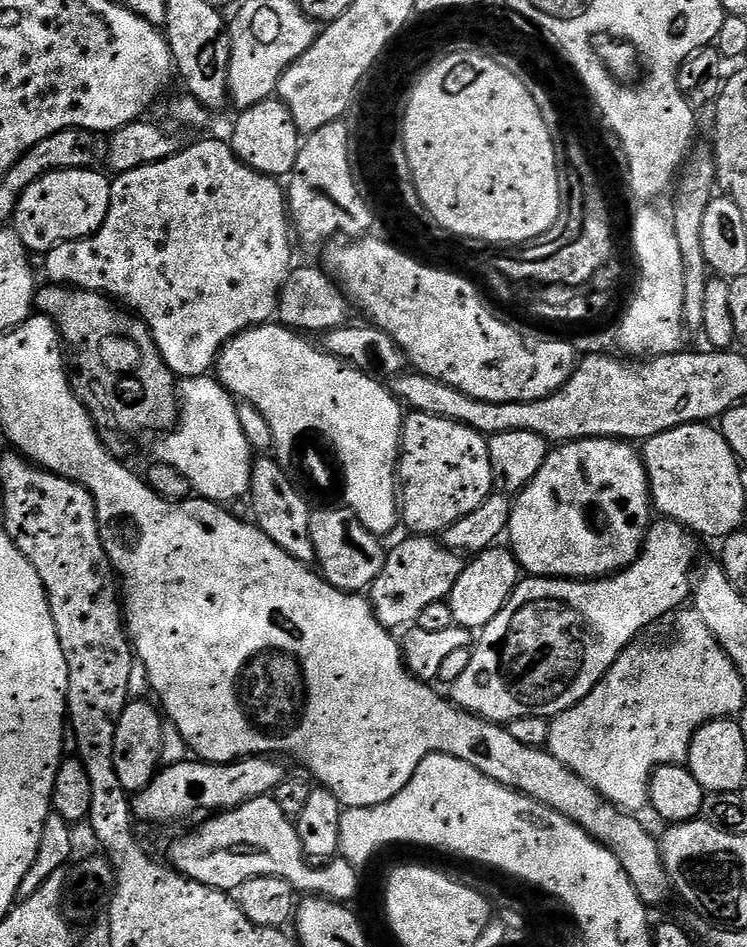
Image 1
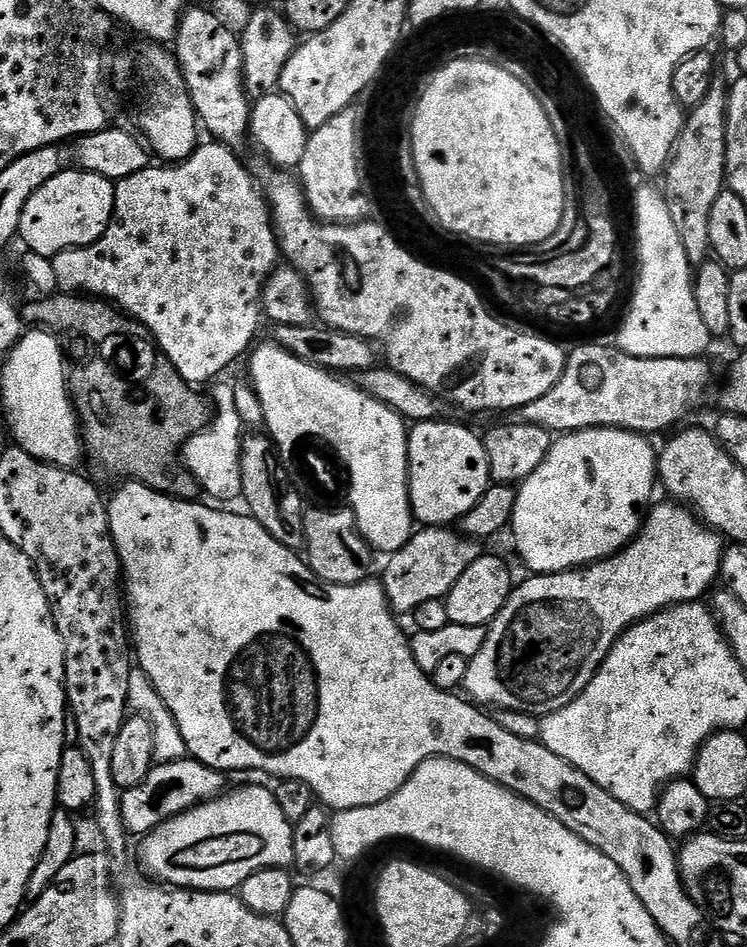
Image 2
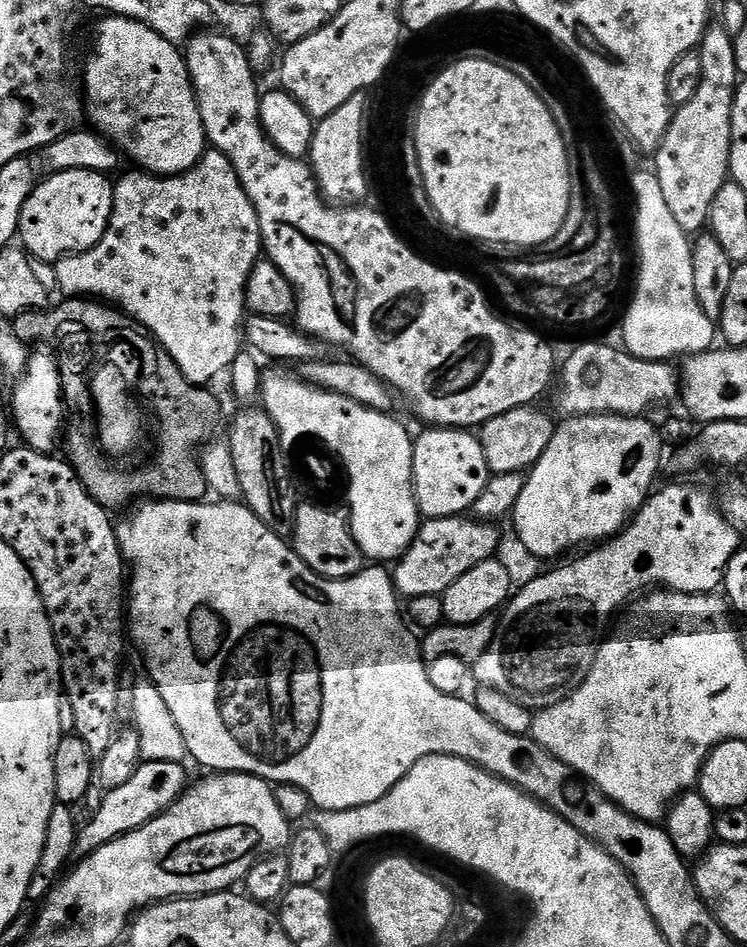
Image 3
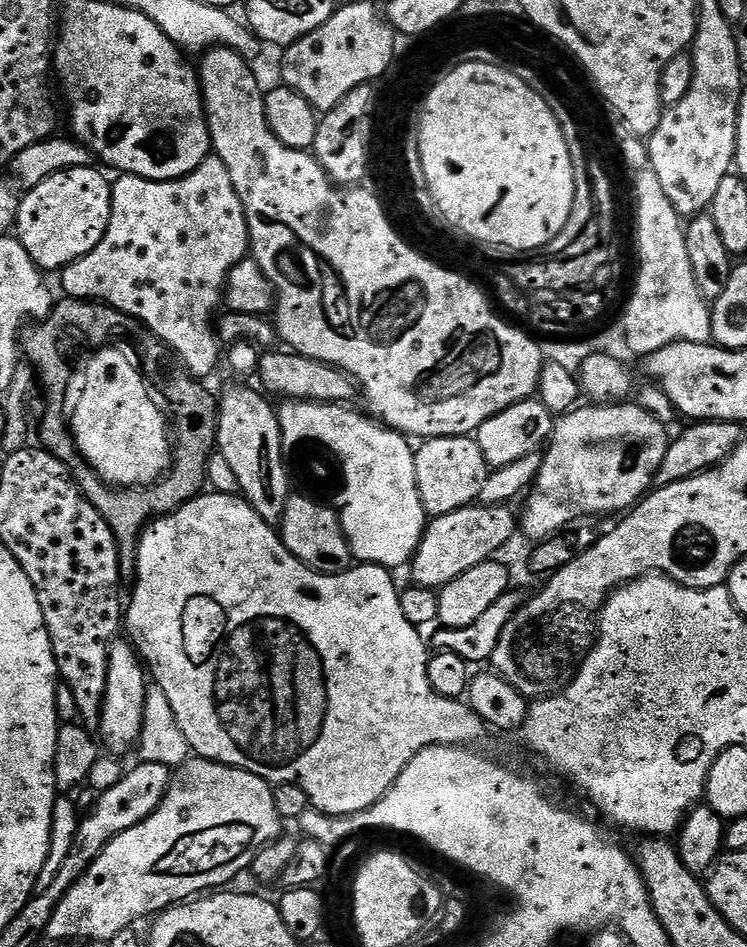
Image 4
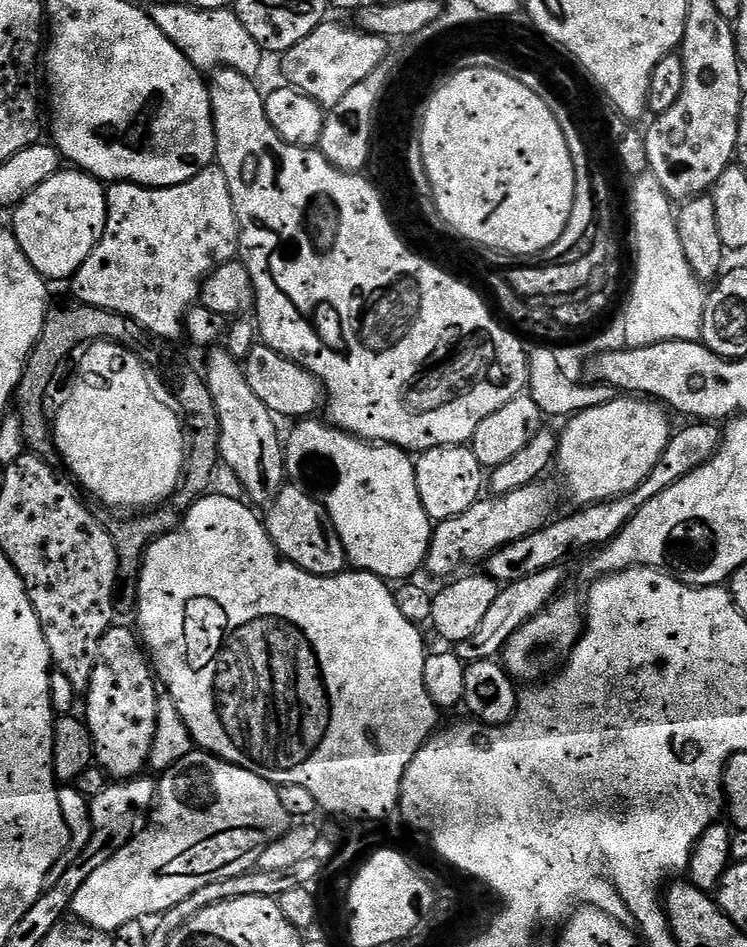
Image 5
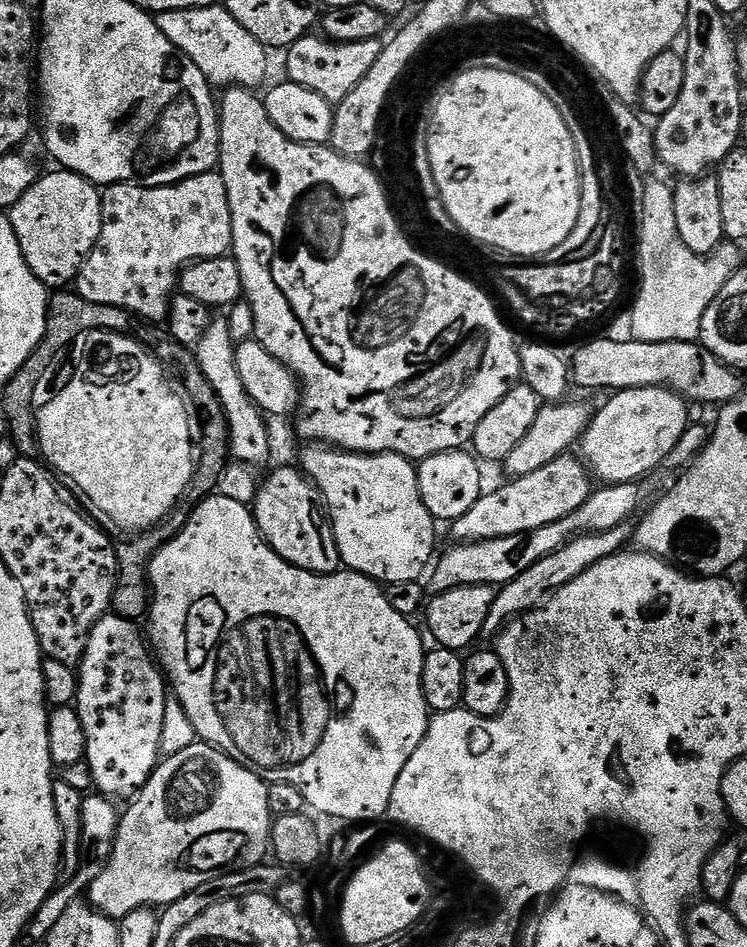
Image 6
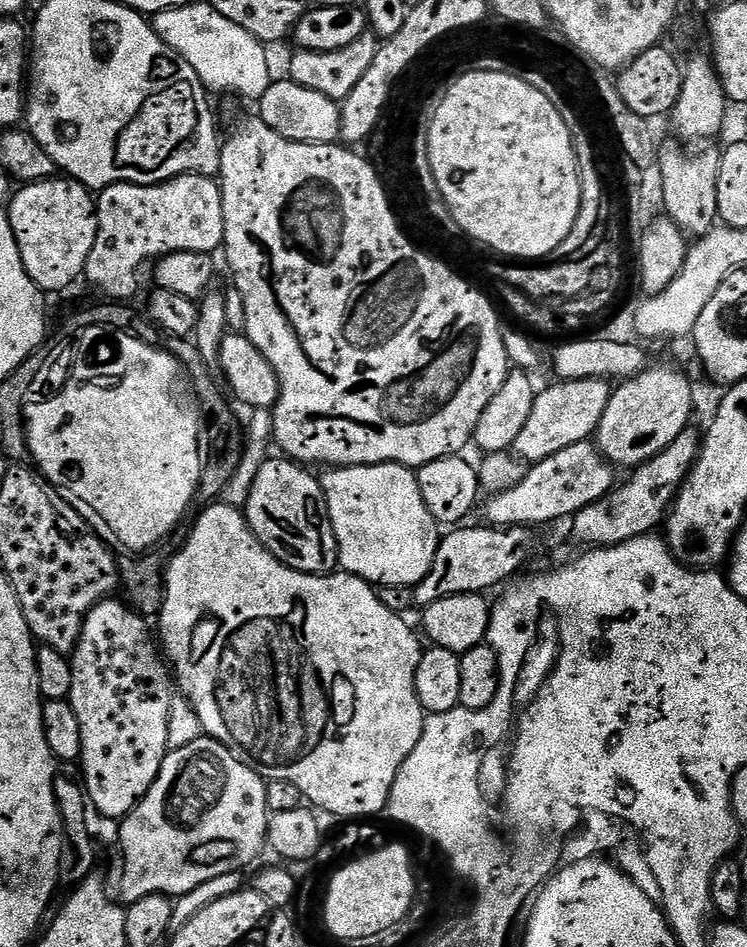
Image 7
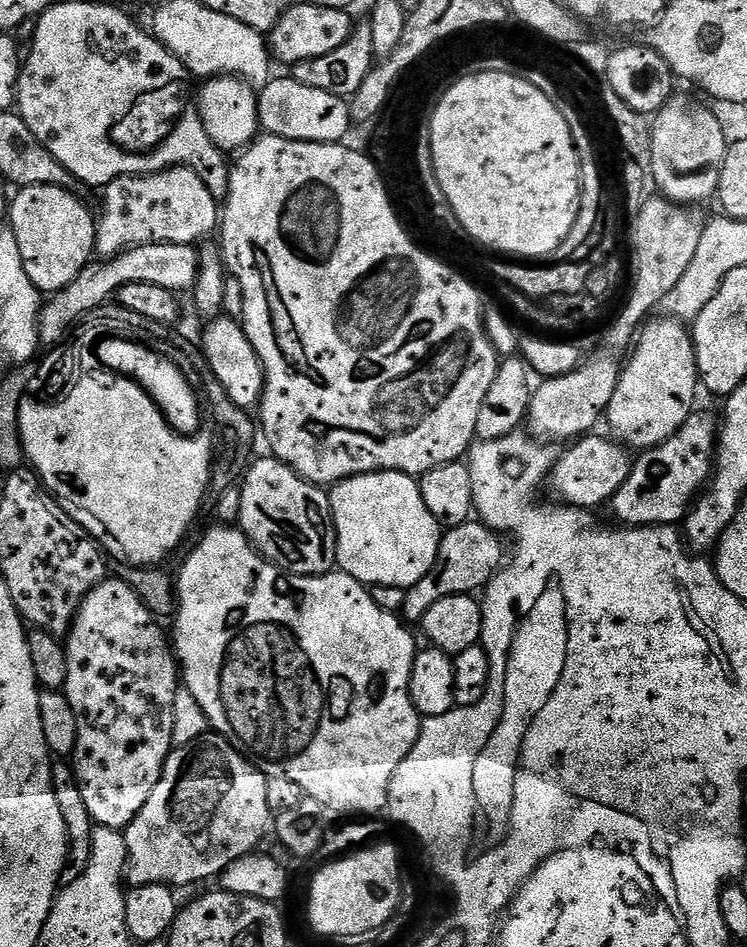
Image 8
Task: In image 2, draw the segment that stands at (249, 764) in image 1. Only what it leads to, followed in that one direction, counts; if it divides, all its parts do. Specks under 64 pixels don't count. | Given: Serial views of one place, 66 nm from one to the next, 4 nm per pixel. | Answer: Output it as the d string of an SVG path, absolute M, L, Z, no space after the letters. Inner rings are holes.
M191 758L165 764L153 763L149 772L136 786L121 791L120 823L132 834L152 832L162 822L182 814L195 804L203 804L205 800L213 800L215 796L221 795L226 788L224 780L225 773Z

